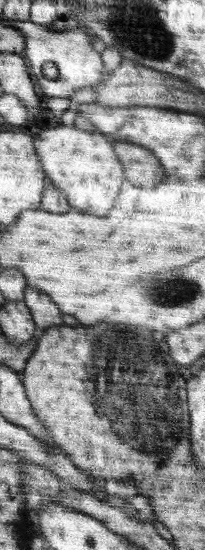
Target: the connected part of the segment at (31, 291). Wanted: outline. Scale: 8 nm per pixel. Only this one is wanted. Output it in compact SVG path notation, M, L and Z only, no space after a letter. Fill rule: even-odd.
M27 286L23 301L32 312L38 330L63 324L63 313L58 309L58 306L48 298L48 294L44 294L44 292L36 290L36 288L28 288Z

